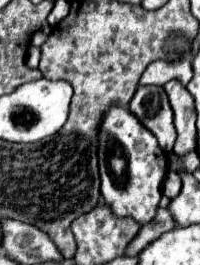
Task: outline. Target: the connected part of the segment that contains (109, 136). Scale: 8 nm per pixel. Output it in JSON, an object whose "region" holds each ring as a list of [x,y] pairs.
{"region":[[[112,104],[104,114],[98,130],[98,162],[100,162],[100,180],[102,180],[102,198],[118,216],[132,216],[140,224],[150,222],[156,214],[158,202],[162,198],[162,182],[166,176],[166,154],[160,150],[156,136],[146,130],[146,126],[128,110],[118,104]]]}

